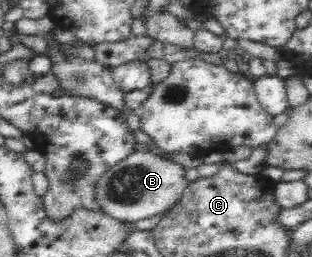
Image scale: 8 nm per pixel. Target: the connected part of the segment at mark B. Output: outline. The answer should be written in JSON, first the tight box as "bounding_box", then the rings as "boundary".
{"bounding_box":[93,151,187,221],"boundary":[[[135,151],[126,159],[107,168],[93,184],[95,203],[100,212],[117,221],[136,221],[163,214],[181,198],[187,180],[183,177],[184,168],[167,159],[161,159],[153,152]]]}

